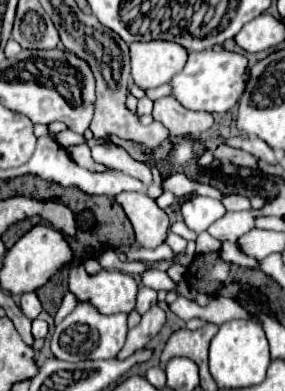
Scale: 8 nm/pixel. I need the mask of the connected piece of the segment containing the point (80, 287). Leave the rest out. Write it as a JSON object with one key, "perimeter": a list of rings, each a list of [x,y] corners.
{"perimeter":[[[72,266],[72,270],[70,270],[70,292],[74,292],[80,302],[90,300],[102,314],[118,314],[118,312],[128,314],[136,308],[138,284],[130,274],[120,272],[120,270],[102,270],[96,276],[88,276],[84,266]]]}

